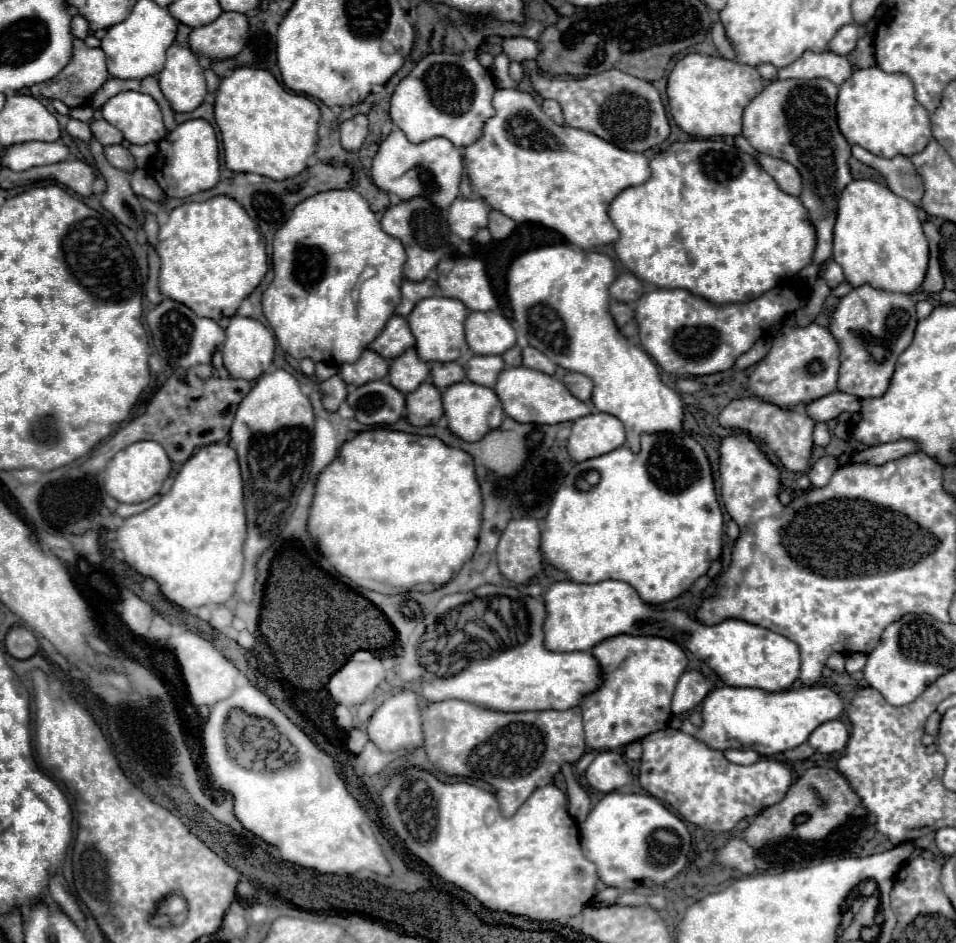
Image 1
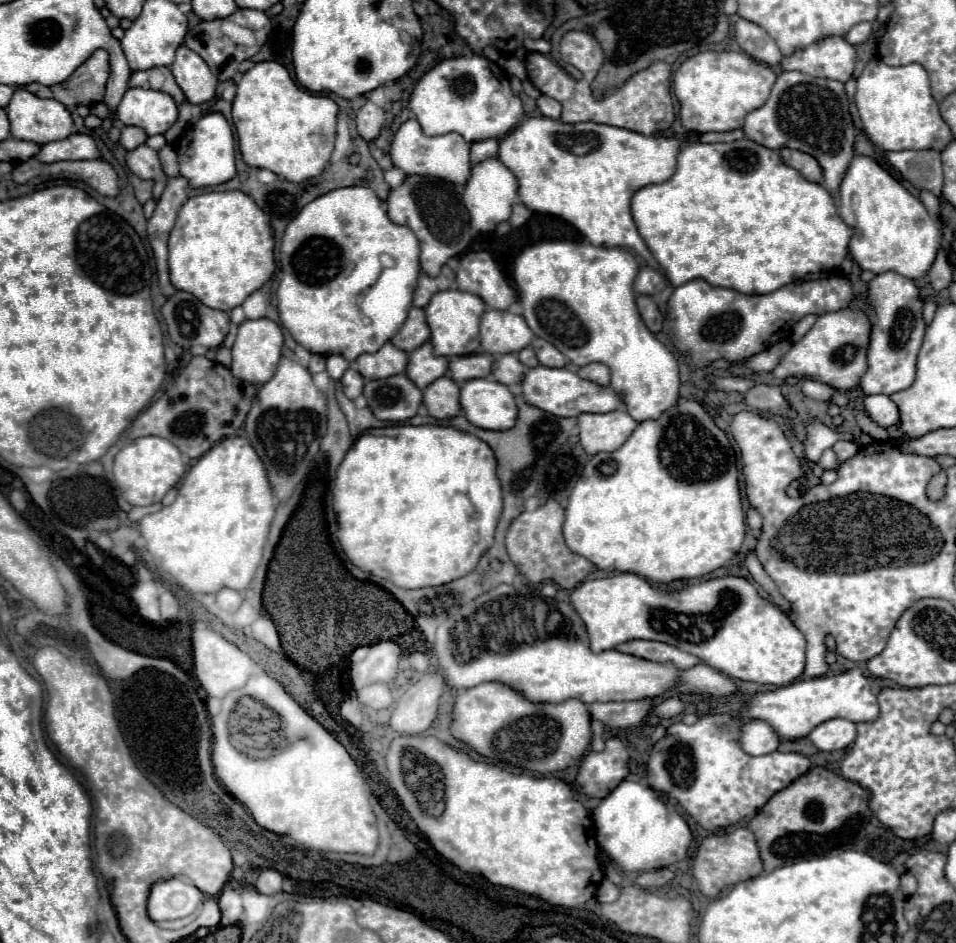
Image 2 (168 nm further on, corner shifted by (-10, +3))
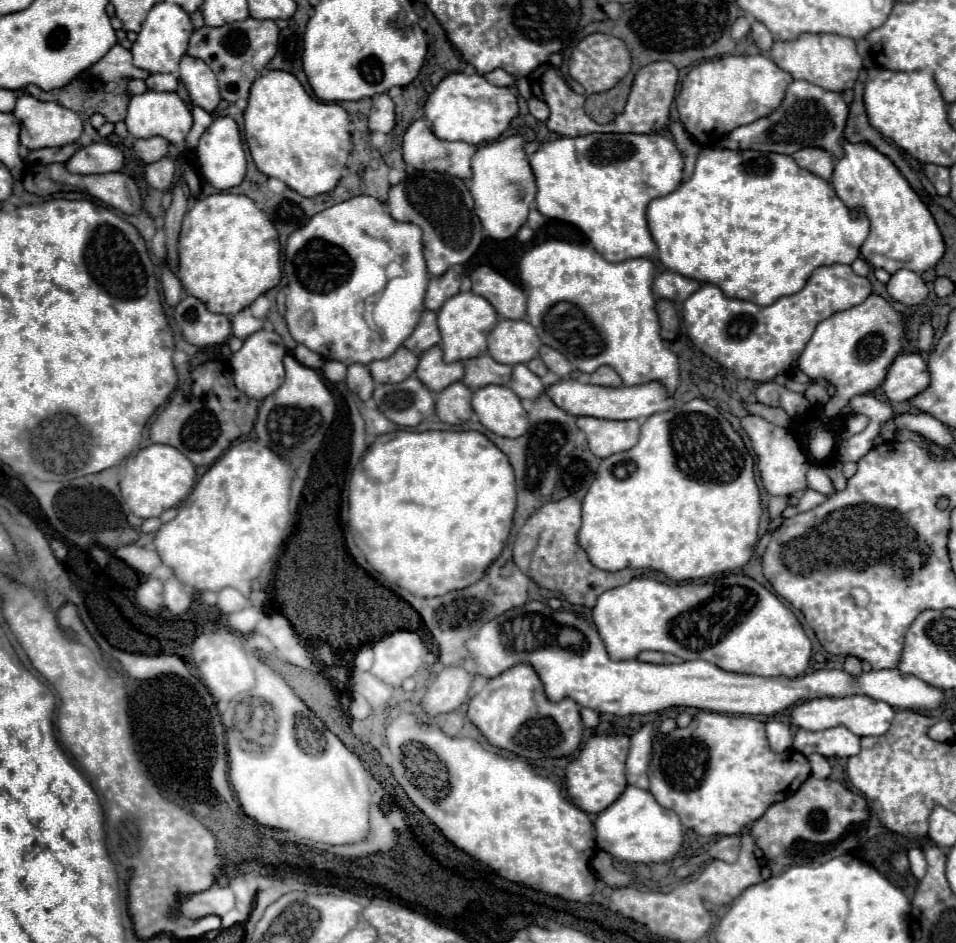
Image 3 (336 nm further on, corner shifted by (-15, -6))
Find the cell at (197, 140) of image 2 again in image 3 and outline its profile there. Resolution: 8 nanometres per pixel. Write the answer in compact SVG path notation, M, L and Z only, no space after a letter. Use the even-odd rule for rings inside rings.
M222 116L222 118L214 120L212 126L202 134L202 138L198 142L196 158L198 158L200 174L204 176L204 180L210 186L214 186L218 190L228 190L228 188L238 186L246 174L246 154L244 154L242 136L240 136L236 120L230 116Z

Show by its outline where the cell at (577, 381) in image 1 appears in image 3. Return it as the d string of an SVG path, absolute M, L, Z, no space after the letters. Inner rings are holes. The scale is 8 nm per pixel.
M600 366L596 372L588 376L588 382L598 384L598 386L620 386L622 384L620 376L610 366Z

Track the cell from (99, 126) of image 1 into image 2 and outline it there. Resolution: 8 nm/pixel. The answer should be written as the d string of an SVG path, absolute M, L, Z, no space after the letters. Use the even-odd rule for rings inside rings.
M125 125L121 127L121 139L119 139L119 143L127 151L139 147L141 143L145 143L145 139L147 139L147 133L141 127L125 127Z

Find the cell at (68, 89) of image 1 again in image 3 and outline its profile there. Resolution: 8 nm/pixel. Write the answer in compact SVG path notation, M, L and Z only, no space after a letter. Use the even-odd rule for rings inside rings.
M116 44L102 60L92 64L88 70L80 72L72 82L68 82L68 86L60 88L58 92L56 90L44 92L38 86L26 86L26 92L38 100L44 100L44 102L58 102L60 106L70 108L76 114L84 114L84 116L102 114L108 122L120 122L126 118L126 108L130 102L130 96L126 92L128 80L146 78L146 76L148 76L146 70L140 70L132 64L132 52L126 50L122 44Z

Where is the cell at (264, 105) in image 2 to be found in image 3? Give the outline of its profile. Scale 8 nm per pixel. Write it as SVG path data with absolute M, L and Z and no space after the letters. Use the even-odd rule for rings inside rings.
M268 70L252 84L248 108L244 110L244 138L248 142L256 168L266 176L282 180L292 190L308 198L334 190L338 180L342 178L352 146L348 126L348 112L340 104L324 104L312 98L294 74L282 70Z

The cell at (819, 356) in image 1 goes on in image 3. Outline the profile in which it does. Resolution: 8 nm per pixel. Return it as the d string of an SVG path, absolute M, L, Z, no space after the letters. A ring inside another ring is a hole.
M870 294L862 304L836 312L816 326L798 360L798 368L812 380L832 382L838 388L836 398L842 410L852 396L872 392L884 382L888 366L904 348L904 332L904 314L894 310L882 296Z

